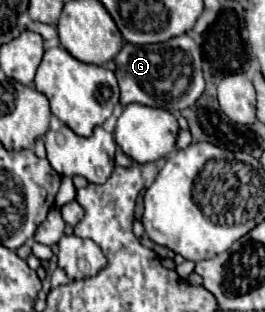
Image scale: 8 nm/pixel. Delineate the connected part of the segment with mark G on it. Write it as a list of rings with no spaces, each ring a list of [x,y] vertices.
[[[188,34],[170,38],[168,42],[136,46],[124,44],[116,62],[116,78],[120,86],[120,104],[126,108],[128,104],[144,104],[152,108],[166,108],[166,110],[184,110],[194,106],[196,100],[204,92],[204,78],[200,68],[200,50],[196,48],[194,40]]]

